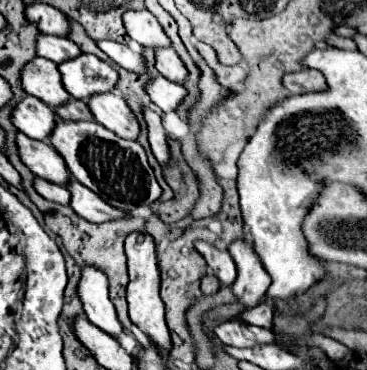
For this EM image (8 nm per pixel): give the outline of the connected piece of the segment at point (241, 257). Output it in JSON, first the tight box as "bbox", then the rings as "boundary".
{"bbox":[229,240,271,314],"boundary":[[[235,240],[229,246],[229,254],[237,264],[237,282],[233,284],[233,294],[243,304],[243,314],[261,302],[271,284],[271,278],[255,256],[251,244],[245,240]]]}

